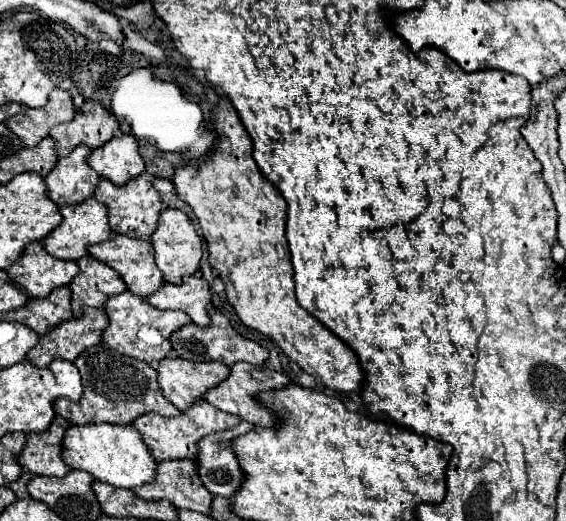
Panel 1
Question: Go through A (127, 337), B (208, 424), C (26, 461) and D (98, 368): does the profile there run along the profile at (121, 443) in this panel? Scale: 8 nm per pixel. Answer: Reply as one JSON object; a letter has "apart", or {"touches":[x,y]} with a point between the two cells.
{"A":"apart","B":{"touches":[144,442]},"C":{"touches":[61,447]},"D":{"touches":[101,422]}}

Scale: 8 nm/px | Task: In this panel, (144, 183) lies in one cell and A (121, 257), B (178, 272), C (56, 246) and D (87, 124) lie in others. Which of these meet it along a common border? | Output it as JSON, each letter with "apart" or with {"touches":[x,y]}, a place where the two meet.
{"A":{"touches":[131,237]},"B":{"touches":[157,223]},"C":{"touches":[106,213]},"D":"apart"}

